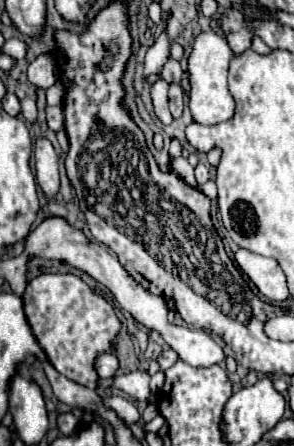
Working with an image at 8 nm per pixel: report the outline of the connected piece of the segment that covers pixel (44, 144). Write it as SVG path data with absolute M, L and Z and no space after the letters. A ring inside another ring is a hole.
M41 137L35 141L35 177L41 187L41 191L49 197L49 201L55 199L59 191L59 171L57 171L57 153L49 139Z

